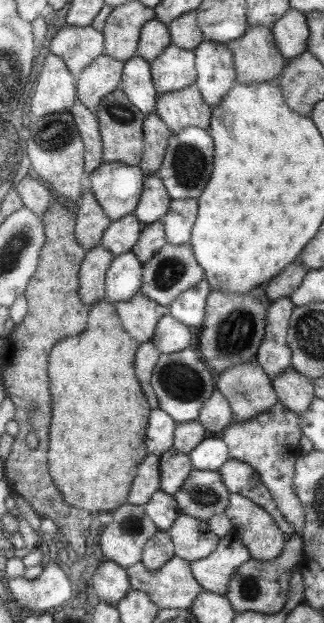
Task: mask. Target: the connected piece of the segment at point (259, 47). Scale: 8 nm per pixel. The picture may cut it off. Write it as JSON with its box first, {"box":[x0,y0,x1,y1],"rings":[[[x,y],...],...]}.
{"box":[228,26,286,84],"rings":[[[251,26],[237,40],[228,43],[236,55],[237,82],[251,84],[278,81],[286,64],[272,29]]]}

